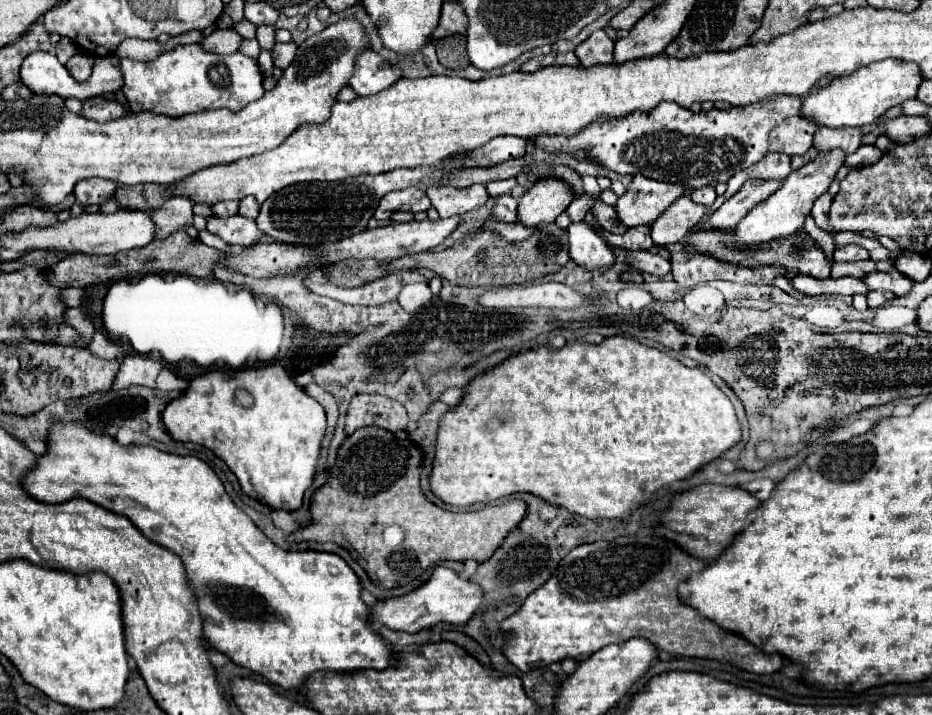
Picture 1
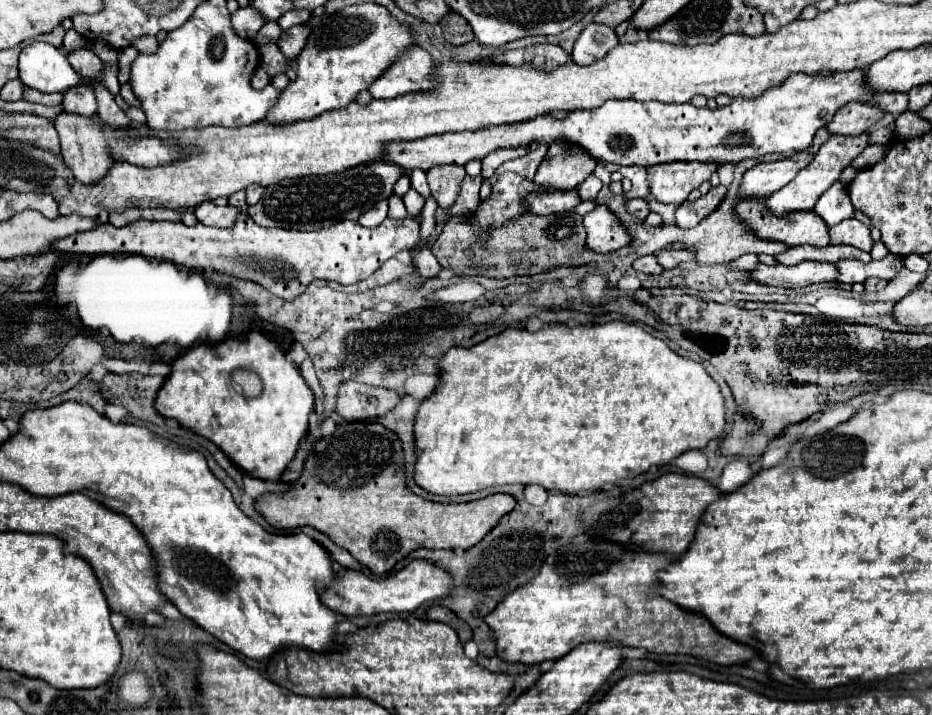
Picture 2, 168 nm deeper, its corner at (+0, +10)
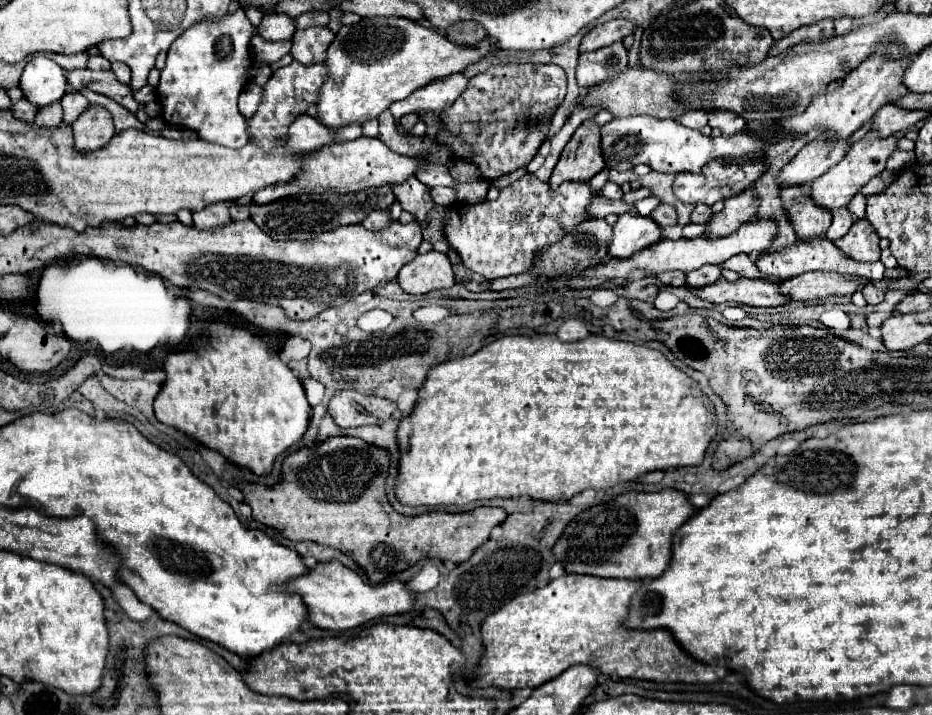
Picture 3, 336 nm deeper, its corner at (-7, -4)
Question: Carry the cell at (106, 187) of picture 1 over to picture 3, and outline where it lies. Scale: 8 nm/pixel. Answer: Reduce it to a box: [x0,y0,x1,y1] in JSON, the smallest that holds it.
[71,104,115,152]

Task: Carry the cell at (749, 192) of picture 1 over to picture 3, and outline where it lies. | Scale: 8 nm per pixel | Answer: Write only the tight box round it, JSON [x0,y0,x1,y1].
[781,138,851,186]

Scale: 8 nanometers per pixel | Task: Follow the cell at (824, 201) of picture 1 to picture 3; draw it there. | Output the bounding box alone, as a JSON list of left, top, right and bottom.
[825,208,855,242]

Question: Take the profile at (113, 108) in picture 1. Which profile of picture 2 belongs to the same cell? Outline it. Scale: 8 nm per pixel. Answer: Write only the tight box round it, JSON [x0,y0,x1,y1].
[62,86,98,116]

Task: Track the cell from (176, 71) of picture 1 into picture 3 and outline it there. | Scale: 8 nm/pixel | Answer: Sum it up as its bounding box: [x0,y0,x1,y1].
[157,10,257,148]

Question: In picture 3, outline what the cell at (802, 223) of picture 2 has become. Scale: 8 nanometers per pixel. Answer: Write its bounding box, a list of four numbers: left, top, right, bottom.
[781,188,831,240]

